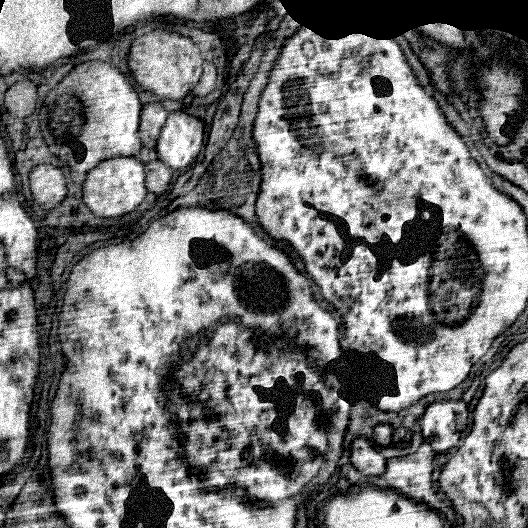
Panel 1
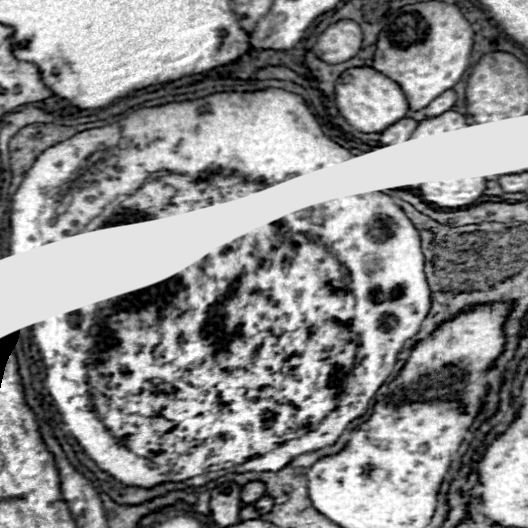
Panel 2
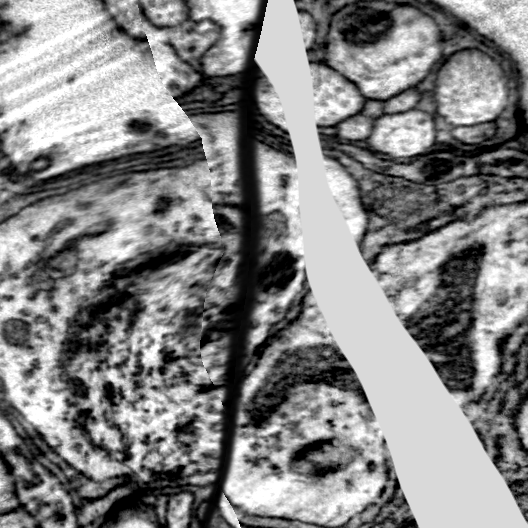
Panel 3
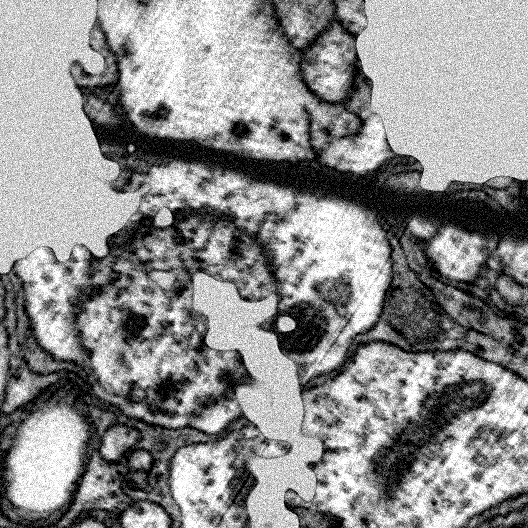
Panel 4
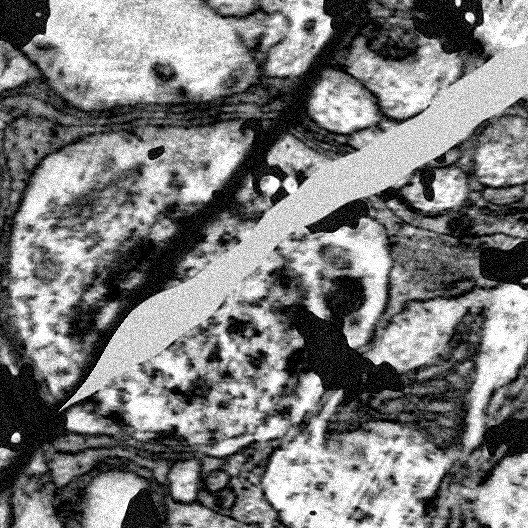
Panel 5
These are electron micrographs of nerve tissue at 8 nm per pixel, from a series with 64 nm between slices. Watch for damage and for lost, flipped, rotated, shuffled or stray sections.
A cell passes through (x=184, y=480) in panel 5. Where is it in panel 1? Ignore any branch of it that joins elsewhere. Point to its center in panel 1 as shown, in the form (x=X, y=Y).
(x=365, y=457)

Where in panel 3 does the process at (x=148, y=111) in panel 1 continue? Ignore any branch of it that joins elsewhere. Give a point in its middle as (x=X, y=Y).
(x=409, y=98)

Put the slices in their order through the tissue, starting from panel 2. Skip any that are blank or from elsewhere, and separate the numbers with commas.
2, 5, 3, 4, 1

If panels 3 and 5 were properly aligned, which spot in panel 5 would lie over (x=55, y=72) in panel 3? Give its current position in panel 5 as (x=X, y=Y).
(x=80, y=1)

